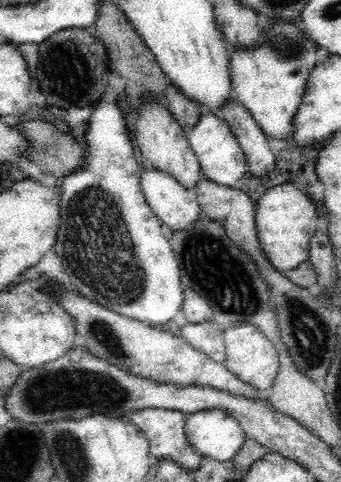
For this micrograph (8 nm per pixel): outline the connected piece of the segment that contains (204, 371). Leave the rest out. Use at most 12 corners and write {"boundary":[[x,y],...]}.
{"boundary":[[68,291],[88,351],[136,375],[261,395],[179,335]]}

